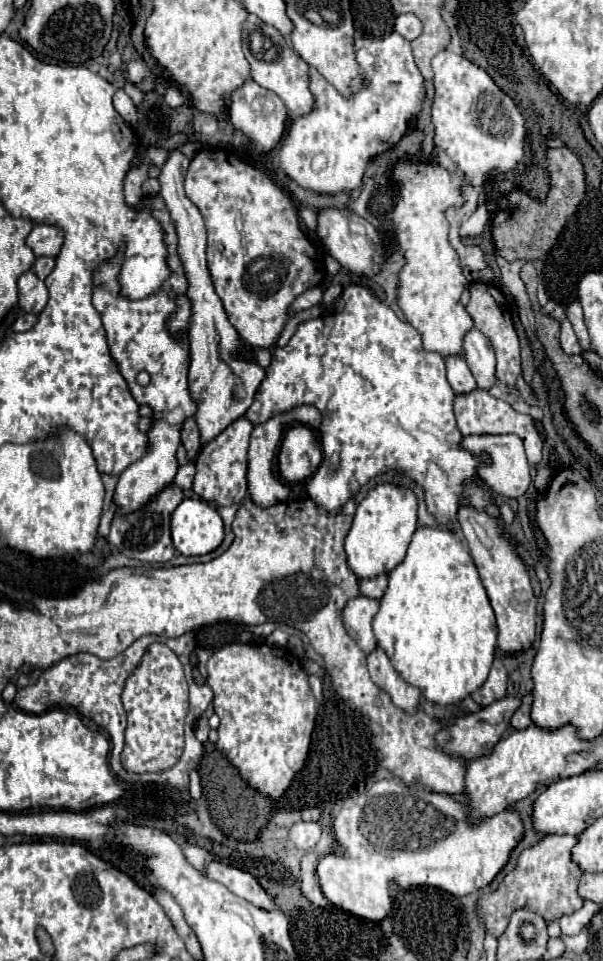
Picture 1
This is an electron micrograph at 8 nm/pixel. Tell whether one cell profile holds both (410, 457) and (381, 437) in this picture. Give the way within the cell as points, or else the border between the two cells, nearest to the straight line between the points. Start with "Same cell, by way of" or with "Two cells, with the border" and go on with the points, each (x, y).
Same cell, by way of (404, 451)

